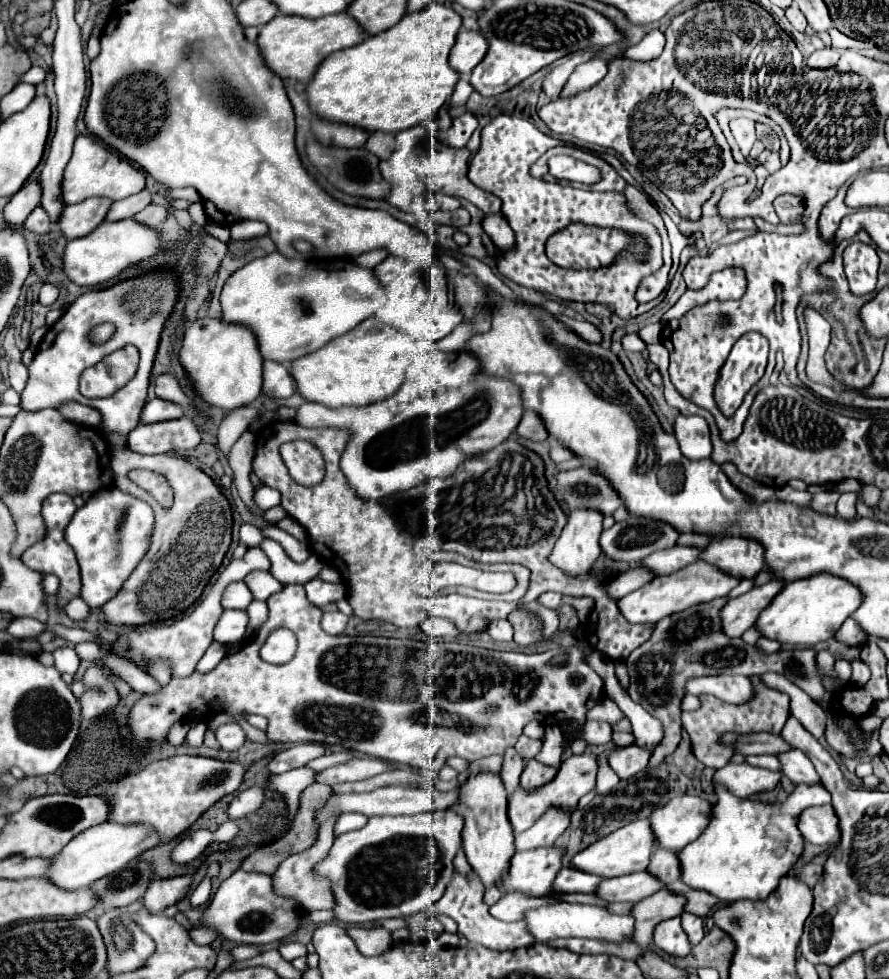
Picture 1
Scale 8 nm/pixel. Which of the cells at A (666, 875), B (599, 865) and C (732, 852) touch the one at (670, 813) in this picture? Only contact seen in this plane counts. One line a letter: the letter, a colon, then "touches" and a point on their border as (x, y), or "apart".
A: touches (665, 849)
B: touches (651, 832)
C: touches (700, 833)

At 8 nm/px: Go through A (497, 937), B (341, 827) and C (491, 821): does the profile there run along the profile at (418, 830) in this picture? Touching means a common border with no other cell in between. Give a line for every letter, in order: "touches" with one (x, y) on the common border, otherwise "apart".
A: touches (445, 888)
B: touches (360, 828)
C: touches (462, 824)

